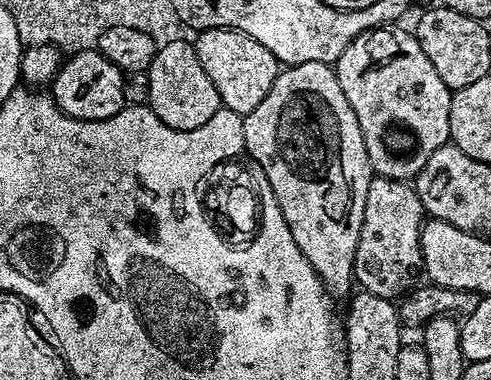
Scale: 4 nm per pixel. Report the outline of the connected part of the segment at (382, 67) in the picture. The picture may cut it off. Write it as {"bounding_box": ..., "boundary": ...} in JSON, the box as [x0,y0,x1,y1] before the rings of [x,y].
{"bounding_box":[335,26,453,182],"boundary":[[[378,26],[376,30],[368,30],[351,40],[343,56],[339,56],[335,69],[339,88],[343,88],[343,96],[347,96],[347,104],[351,104],[355,120],[359,120],[374,175],[404,182],[416,179],[431,152],[450,141],[449,117],[453,96],[449,86],[439,80],[439,72],[435,72],[431,60],[427,60],[427,52],[423,52],[416,33],[393,29],[397,28]]]}

